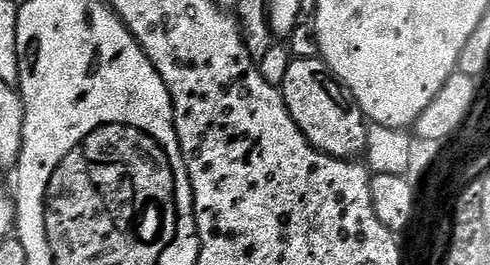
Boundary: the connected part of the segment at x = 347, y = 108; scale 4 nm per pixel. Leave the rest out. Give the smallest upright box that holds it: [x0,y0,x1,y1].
[280,57,368,161]

